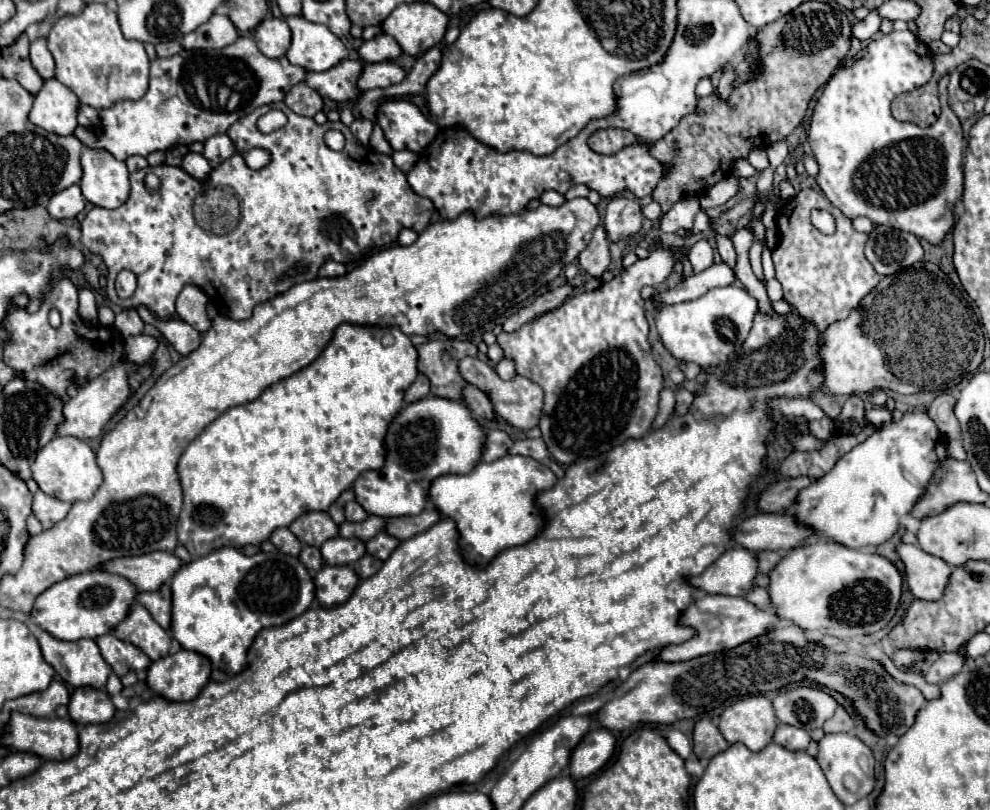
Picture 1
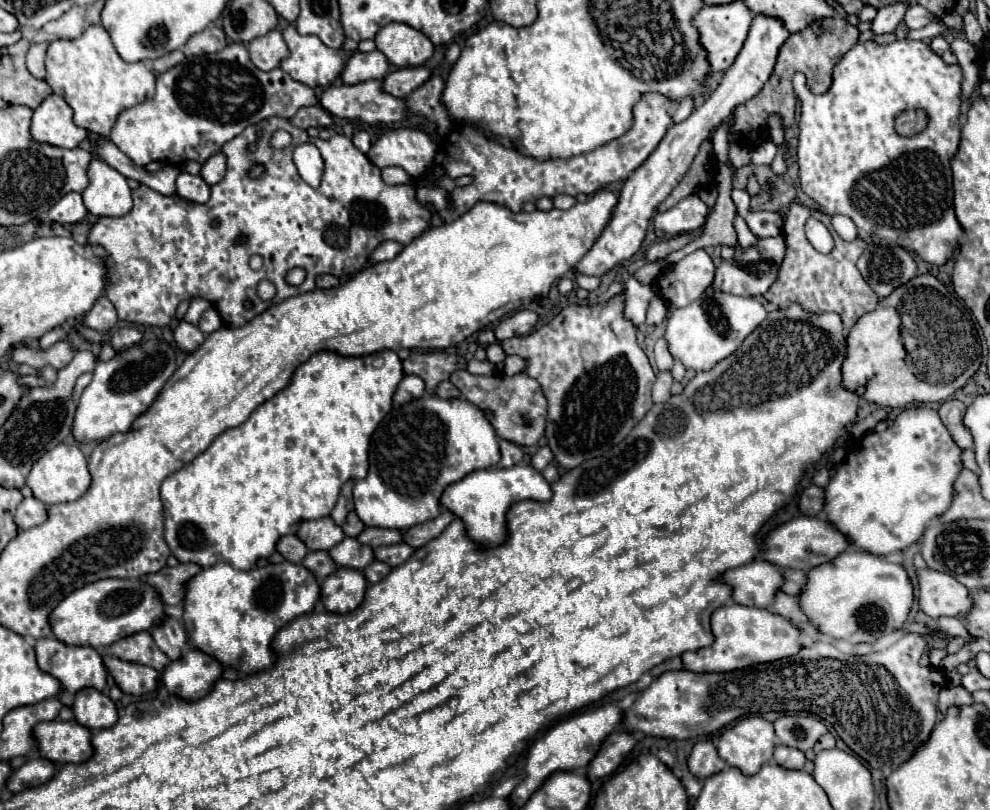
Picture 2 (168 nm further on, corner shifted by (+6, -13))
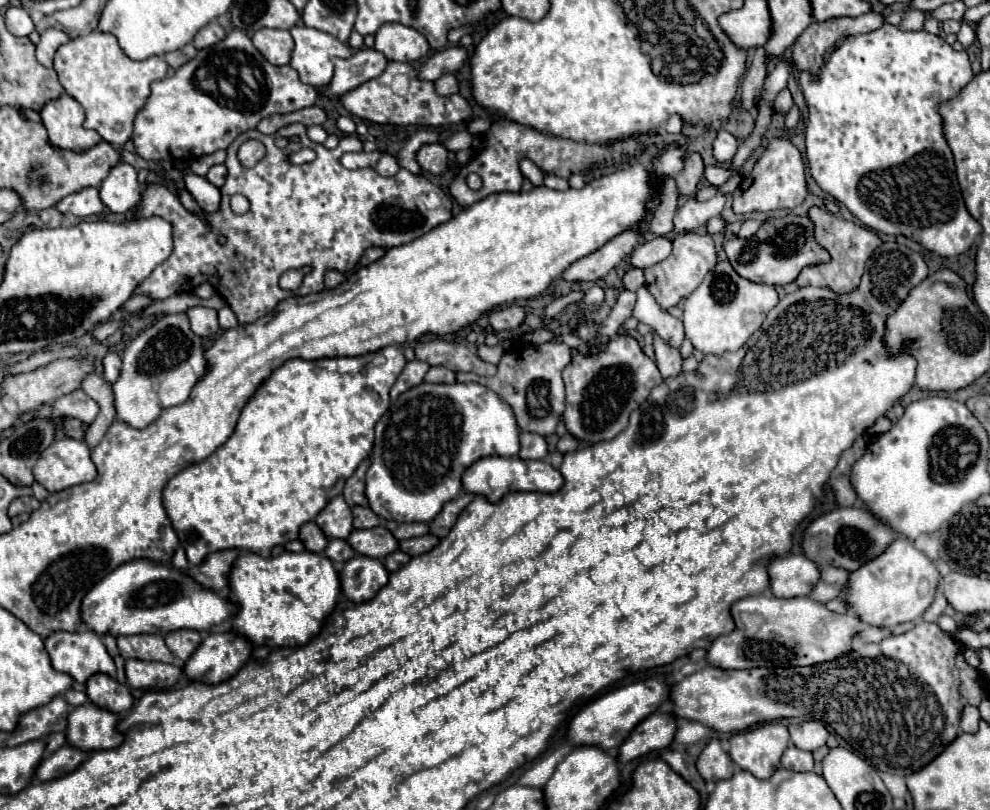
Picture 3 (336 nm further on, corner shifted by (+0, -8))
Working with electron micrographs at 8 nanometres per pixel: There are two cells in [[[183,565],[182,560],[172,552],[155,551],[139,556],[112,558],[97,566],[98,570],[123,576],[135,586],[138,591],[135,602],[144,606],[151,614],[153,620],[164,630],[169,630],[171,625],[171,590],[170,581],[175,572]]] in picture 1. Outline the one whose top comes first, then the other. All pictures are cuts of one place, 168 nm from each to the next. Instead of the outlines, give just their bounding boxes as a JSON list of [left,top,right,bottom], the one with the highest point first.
[[97,551,183,592],[134,581,172,629]]

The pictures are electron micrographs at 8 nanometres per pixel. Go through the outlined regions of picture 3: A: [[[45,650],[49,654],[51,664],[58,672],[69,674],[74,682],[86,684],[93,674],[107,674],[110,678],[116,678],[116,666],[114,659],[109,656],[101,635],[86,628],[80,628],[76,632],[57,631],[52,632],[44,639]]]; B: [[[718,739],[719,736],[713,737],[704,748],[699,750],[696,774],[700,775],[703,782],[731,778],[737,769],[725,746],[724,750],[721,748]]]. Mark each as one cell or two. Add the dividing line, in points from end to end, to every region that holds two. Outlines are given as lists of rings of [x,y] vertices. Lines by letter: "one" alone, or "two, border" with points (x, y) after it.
A: one
B: one

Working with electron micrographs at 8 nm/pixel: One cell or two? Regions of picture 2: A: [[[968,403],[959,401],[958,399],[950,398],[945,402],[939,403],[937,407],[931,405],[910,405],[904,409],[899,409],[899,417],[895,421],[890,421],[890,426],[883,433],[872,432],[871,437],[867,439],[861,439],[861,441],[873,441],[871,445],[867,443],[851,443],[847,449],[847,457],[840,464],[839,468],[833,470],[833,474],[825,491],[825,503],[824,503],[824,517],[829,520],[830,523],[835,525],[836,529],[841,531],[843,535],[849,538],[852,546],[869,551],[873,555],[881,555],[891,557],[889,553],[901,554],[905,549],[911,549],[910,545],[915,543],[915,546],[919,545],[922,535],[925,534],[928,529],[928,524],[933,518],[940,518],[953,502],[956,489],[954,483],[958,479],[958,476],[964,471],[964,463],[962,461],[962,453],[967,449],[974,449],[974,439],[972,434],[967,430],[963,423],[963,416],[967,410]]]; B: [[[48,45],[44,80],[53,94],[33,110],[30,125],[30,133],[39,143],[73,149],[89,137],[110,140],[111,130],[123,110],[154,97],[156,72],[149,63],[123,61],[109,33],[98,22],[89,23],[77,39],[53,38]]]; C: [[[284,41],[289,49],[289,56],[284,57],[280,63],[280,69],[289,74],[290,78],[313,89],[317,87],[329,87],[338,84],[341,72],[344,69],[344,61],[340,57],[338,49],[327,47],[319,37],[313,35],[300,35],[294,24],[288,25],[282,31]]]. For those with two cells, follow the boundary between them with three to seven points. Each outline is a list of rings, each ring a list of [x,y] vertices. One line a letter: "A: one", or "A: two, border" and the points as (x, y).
A: two, border (937, 407), (936, 409), (942, 423), (953, 440), (963, 450)
B: two, border (53, 94), (58, 94), (62, 98), (73, 111), (73, 121), (91, 136)
C: one

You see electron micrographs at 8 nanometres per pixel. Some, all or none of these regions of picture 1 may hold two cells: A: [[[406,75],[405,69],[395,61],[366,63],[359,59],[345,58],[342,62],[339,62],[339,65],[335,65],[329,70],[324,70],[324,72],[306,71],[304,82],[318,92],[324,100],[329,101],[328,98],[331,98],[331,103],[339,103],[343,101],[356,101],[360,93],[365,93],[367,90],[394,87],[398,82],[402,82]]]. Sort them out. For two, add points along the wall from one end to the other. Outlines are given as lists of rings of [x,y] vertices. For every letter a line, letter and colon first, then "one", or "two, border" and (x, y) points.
A: two, border (364, 62), (354, 85), (359, 93)

